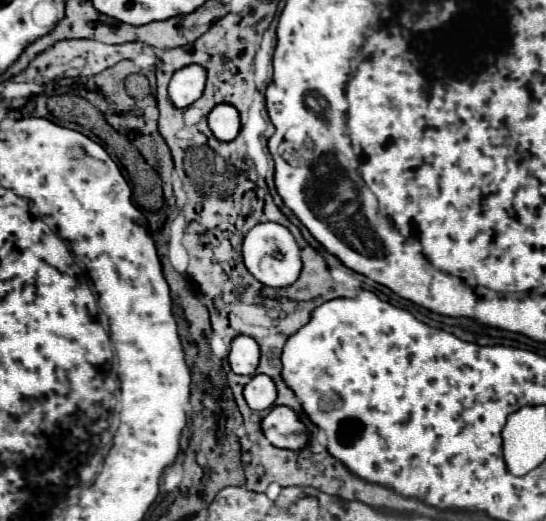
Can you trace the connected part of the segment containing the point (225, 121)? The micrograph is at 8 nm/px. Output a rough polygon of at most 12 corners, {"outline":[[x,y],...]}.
{"outline":[[216,105],[208,125],[218,141],[232,141],[240,115],[232,105]]}

